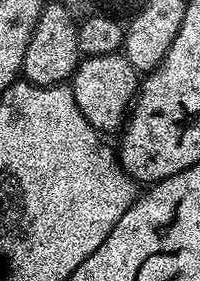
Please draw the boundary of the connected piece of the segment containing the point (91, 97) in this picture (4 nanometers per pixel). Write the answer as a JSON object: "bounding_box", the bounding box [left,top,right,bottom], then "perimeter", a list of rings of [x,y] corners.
{"bounding_box":[72,51,140,135],"perimeter":[[[119,51],[112,55],[96,55],[82,57],[78,70],[72,78],[72,88],[76,104],[92,127],[102,135],[107,135],[115,129],[121,130],[126,124],[126,118],[138,96],[140,74],[128,63],[125,52]]]}

